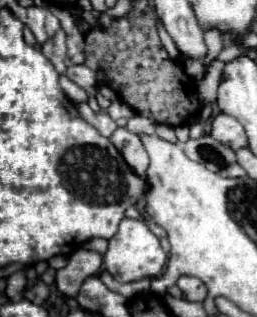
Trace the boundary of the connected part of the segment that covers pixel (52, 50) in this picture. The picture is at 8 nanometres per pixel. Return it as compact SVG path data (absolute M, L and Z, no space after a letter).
M59 30L53 38L49 38L45 44L43 44L43 54L53 62L55 70L59 74L65 74L67 66L63 64L65 62L65 56L67 56L67 46L65 46L65 32Z

